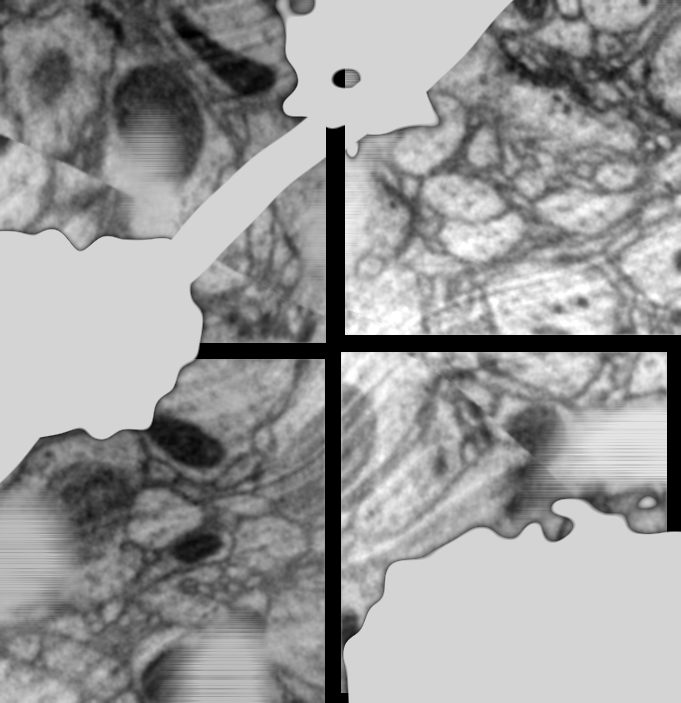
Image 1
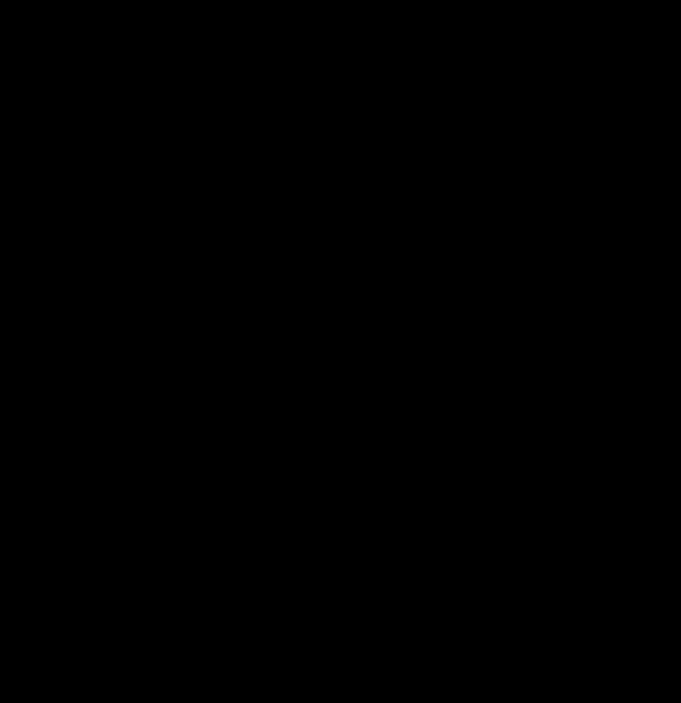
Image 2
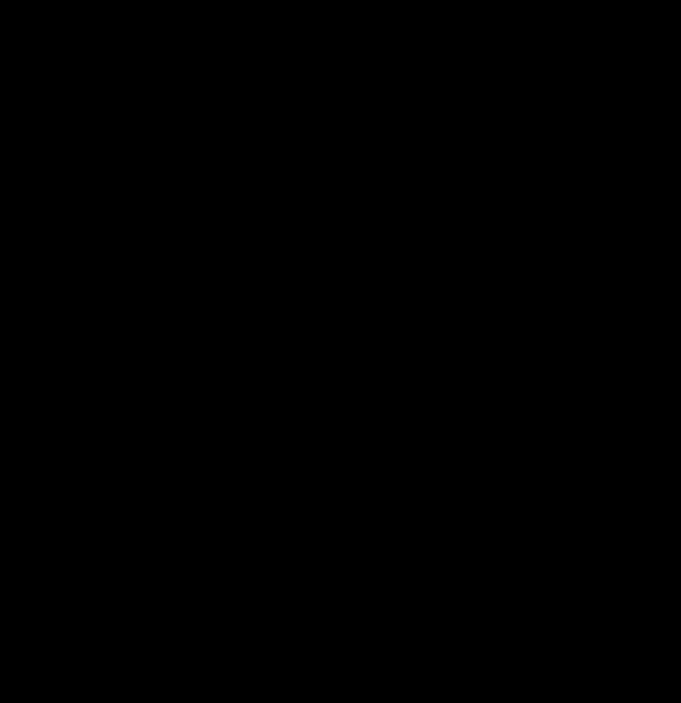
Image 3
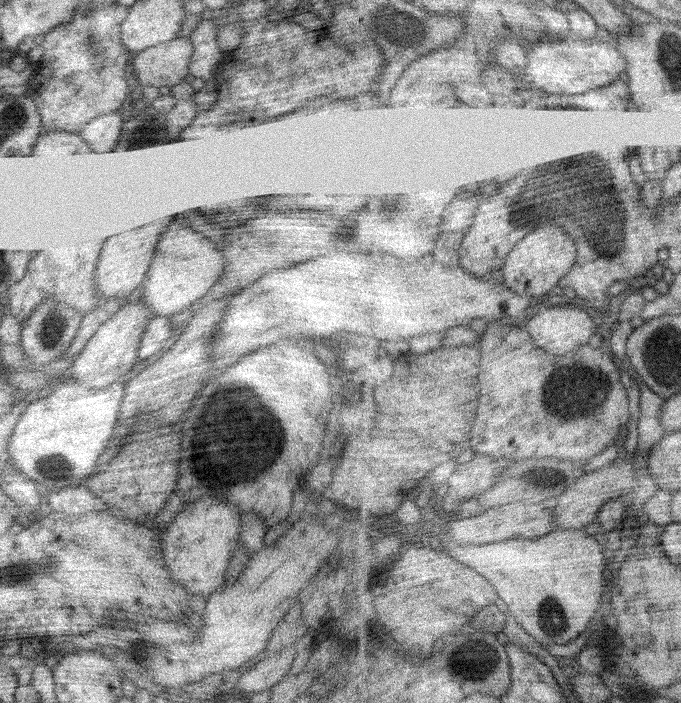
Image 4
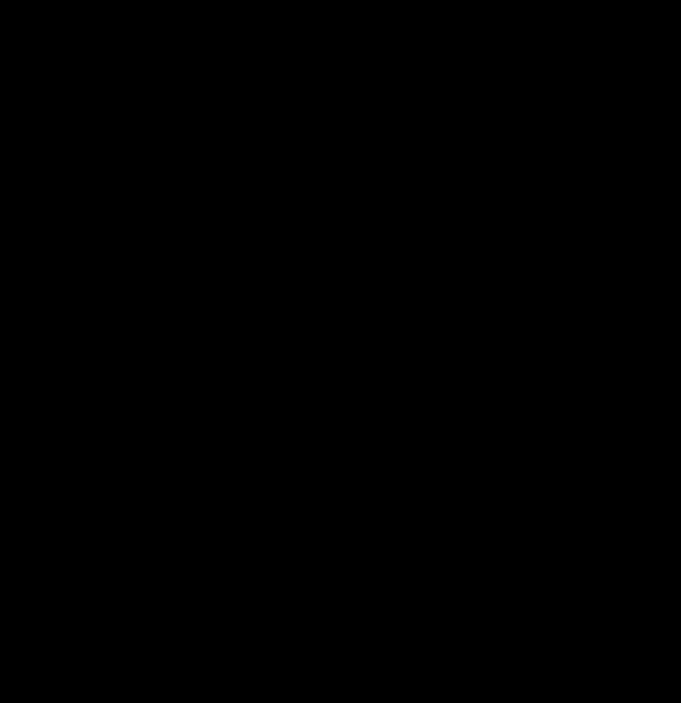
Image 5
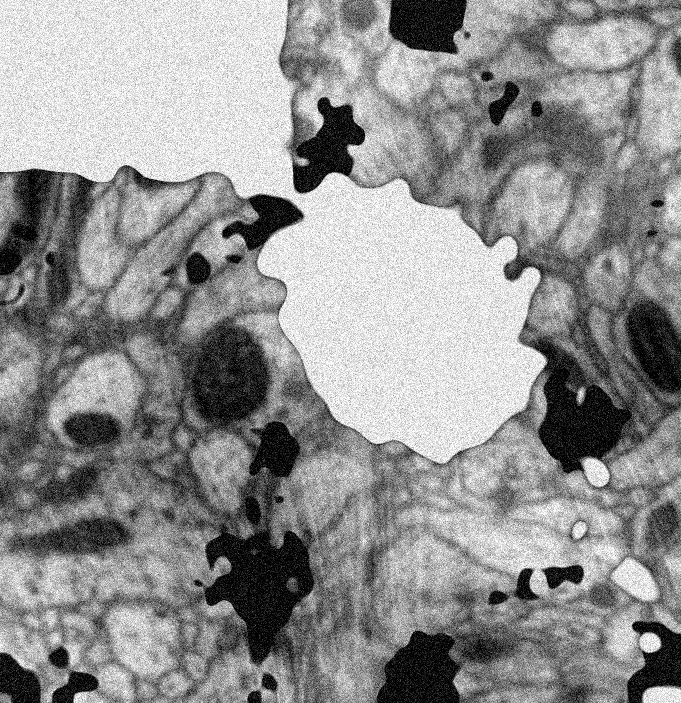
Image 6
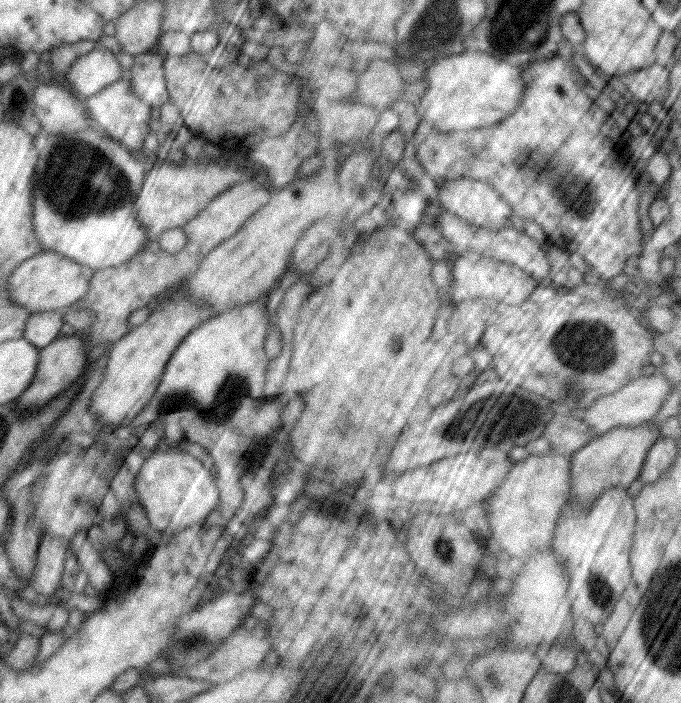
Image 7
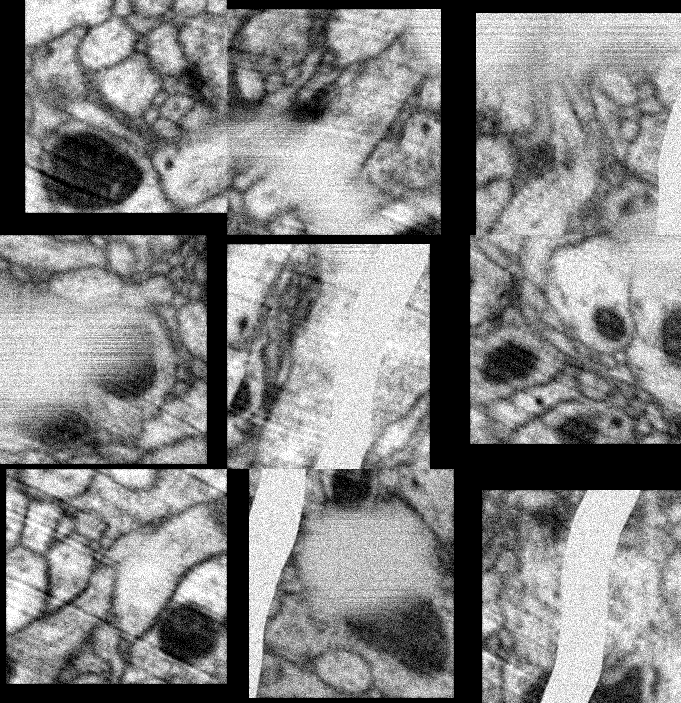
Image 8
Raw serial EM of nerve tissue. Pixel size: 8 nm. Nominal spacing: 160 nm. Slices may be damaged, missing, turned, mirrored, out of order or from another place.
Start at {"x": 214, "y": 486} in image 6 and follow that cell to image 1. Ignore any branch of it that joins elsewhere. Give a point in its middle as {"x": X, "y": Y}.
{"x": 164, "y": 515}

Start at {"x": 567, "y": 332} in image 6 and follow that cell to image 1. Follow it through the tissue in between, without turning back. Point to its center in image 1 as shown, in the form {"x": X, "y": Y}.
{"x": 478, "y": 244}

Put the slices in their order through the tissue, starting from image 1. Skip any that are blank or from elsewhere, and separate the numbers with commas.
1, 7, 8, 4, 6

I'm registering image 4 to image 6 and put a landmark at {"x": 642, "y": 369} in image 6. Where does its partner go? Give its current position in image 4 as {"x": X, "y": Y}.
{"x": 654, "y": 377}

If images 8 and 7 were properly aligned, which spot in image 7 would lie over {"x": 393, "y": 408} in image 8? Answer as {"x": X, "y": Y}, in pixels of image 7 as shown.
{"x": 407, "y": 409}

